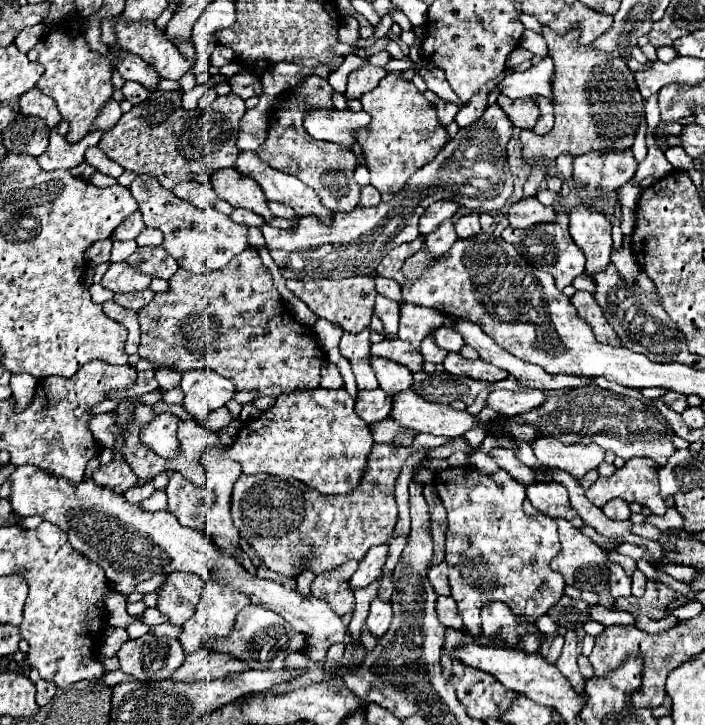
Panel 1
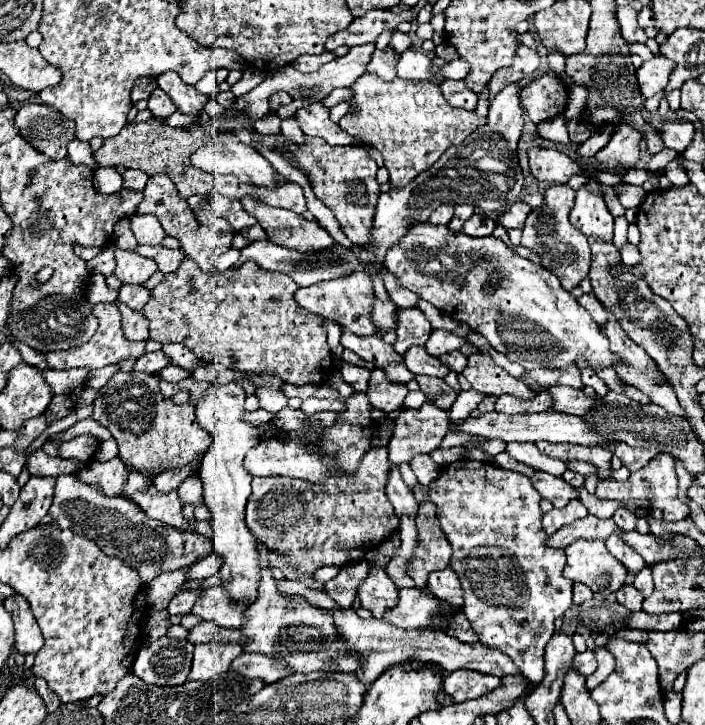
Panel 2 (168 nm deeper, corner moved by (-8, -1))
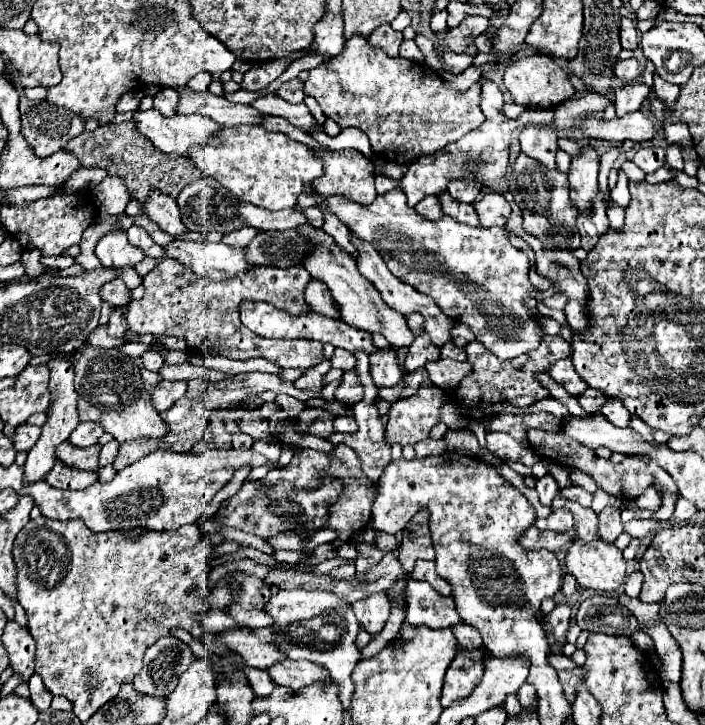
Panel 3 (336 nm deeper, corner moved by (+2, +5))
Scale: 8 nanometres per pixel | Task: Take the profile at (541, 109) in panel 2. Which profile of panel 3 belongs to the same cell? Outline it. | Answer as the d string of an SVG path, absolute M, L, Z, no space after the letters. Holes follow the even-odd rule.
M530 55L510 63L504 73L504 85L518 105L532 109L554 109L562 101L572 99L576 93L576 87L570 81L570 73L548 55Z

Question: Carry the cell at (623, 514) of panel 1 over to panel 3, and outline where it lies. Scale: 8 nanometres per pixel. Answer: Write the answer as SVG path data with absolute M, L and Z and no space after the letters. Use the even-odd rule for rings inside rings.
M606 507L598 515L598 537L606 543L614 543L618 535L622 533L622 521L620 521L620 509Z

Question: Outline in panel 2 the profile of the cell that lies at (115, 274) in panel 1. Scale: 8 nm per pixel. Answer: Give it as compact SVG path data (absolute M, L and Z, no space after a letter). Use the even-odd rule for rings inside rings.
M116 249L116 271L114 275L126 285L134 285L134 283L140 283L144 285L156 271L156 263L152 259L144 259L140 255L136 255L134 251L122 251L122 249Z

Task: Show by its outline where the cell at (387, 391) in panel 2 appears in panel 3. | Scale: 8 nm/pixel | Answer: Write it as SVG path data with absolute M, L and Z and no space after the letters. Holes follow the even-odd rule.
M382 349L370 353L370 373L380 387L392 387L402 379L402 371L396 361L396 349Z

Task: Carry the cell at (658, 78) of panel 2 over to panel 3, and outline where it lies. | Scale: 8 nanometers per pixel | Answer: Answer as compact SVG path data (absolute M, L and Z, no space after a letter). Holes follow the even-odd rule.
M624 59L618 61L614 65L614 75L622 81L622 83L630 83L630 81L638 81L640 79L640 65L636 59Z

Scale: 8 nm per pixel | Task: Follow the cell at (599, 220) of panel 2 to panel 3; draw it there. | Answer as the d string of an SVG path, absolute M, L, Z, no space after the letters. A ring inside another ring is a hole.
M590 145L582 147L580 155L572 157L572 165L568 171L570 197L580 213L590 211L590 201L598 193L598 167L600 157Z

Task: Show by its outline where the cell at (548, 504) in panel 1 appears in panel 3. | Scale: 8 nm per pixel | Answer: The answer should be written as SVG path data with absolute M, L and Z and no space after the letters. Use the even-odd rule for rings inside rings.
M558 509L558 511L552 511L552 515L546 517L546 519L536 519L534 525L538 529L550 529L550 531L556 531L556 533L564 533L564 531L572 529L574 521L572 521L568 509Z

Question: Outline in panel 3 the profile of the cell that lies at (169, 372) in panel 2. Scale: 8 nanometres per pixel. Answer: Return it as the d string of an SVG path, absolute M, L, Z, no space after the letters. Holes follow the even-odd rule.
M148 351L148 353L142 355L142 363L144 363L146 369L158 371L158 369L164 365L164 359L162 359L162 355L156 353L156 351Z

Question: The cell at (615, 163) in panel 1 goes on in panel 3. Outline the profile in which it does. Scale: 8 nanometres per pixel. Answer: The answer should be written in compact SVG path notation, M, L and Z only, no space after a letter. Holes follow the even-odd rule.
M634 81L634 83L626 83L616 87L616 97L614 97L614 105L616 105L616 115L626 115L632 111L638 111L640 105L650 97L650 87L642 81Z

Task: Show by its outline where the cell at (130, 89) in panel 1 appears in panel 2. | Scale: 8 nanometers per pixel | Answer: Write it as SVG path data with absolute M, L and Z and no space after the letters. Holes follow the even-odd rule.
M156 87L156 89L152 91L152 95L148 97L148 109L150 109L152 115L156 115L156 117L168 117L168 115L172 115L172 113L176 111L174 103L170 101L170 97L168 97L160 87Z

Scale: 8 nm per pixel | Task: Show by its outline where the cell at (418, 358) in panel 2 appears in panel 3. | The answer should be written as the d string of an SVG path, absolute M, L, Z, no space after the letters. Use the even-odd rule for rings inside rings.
M438 359L438 361L432 361L430 365L426 365L426 373L428 373L432 385L452 391L458 387L458 383L466 375L472 373L472 365L466 361L458 363L458 361L450 361L450 359Z

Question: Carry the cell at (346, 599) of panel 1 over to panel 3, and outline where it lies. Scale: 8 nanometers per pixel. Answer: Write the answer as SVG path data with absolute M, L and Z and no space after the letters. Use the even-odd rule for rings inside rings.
M344 563L344 565L340 565L340 567L336 567L336 569L330 571L330 575L334 579L346 579L346 577L350 577L354 573L356 573L356 565L354 563Z

